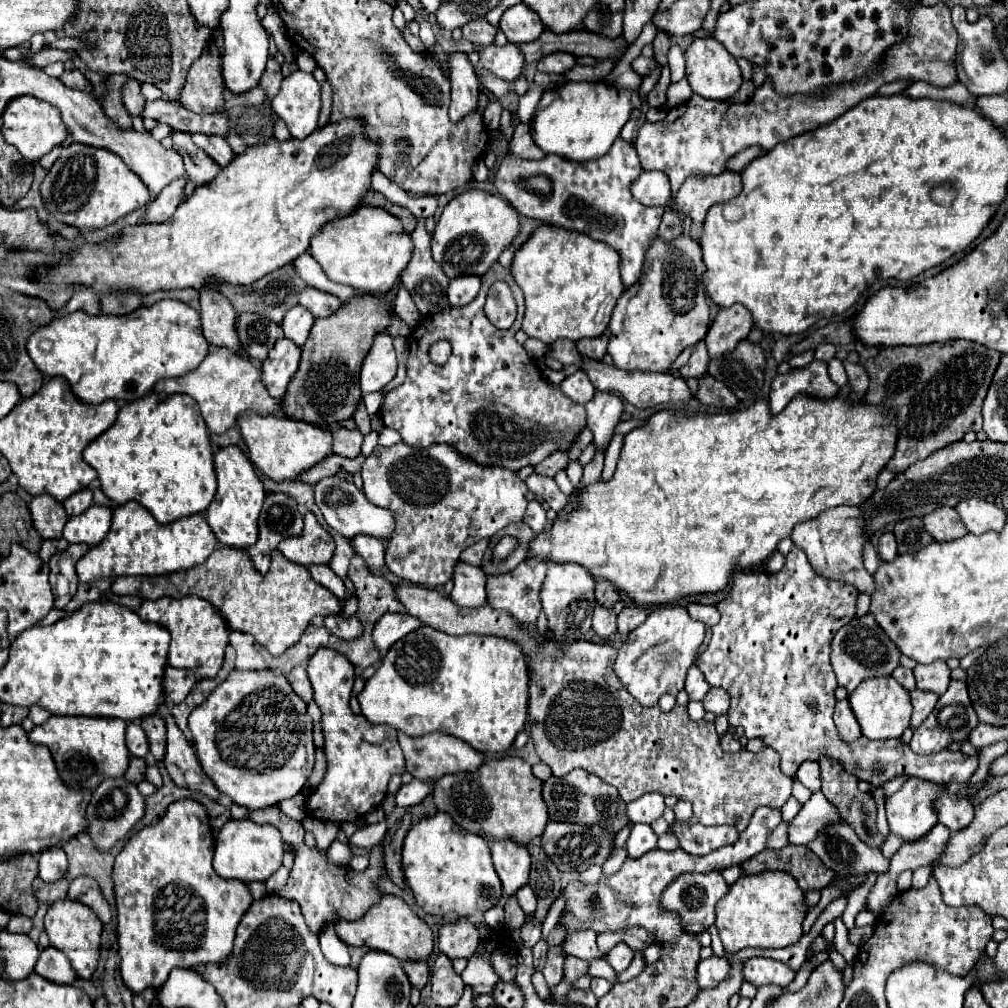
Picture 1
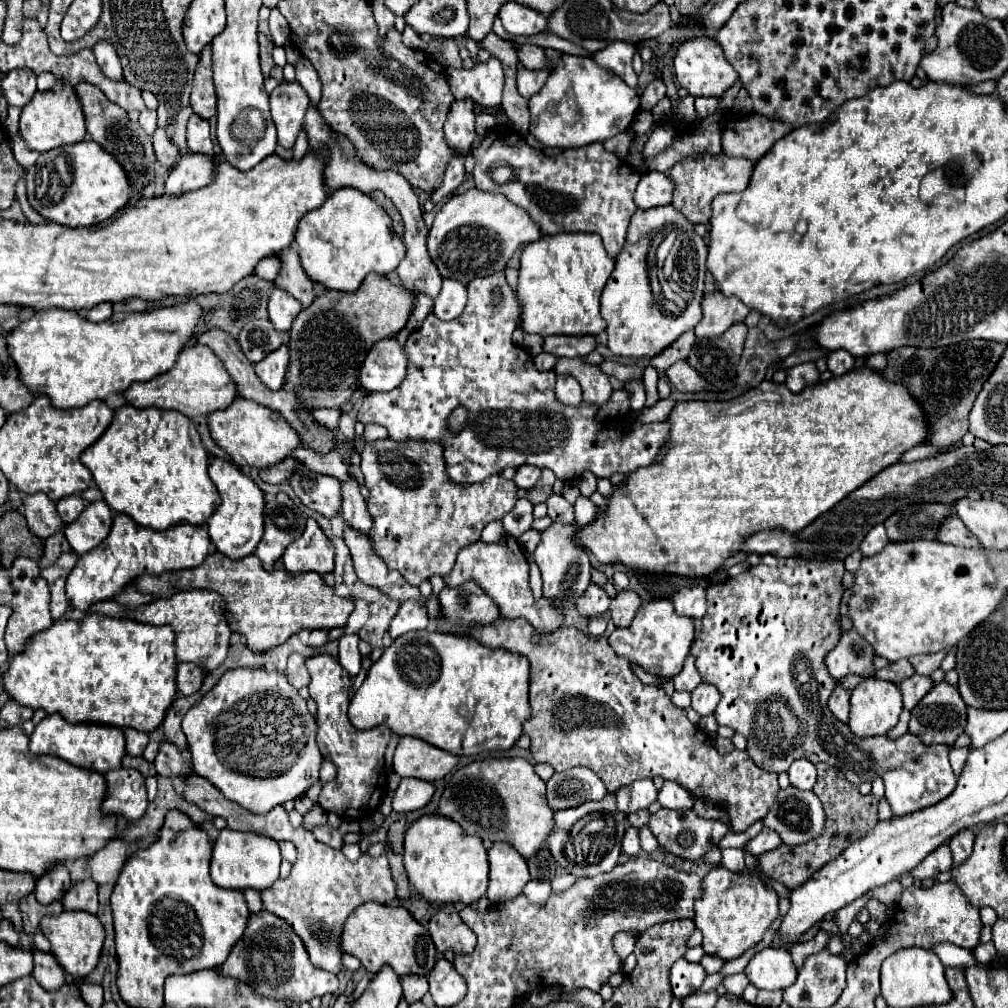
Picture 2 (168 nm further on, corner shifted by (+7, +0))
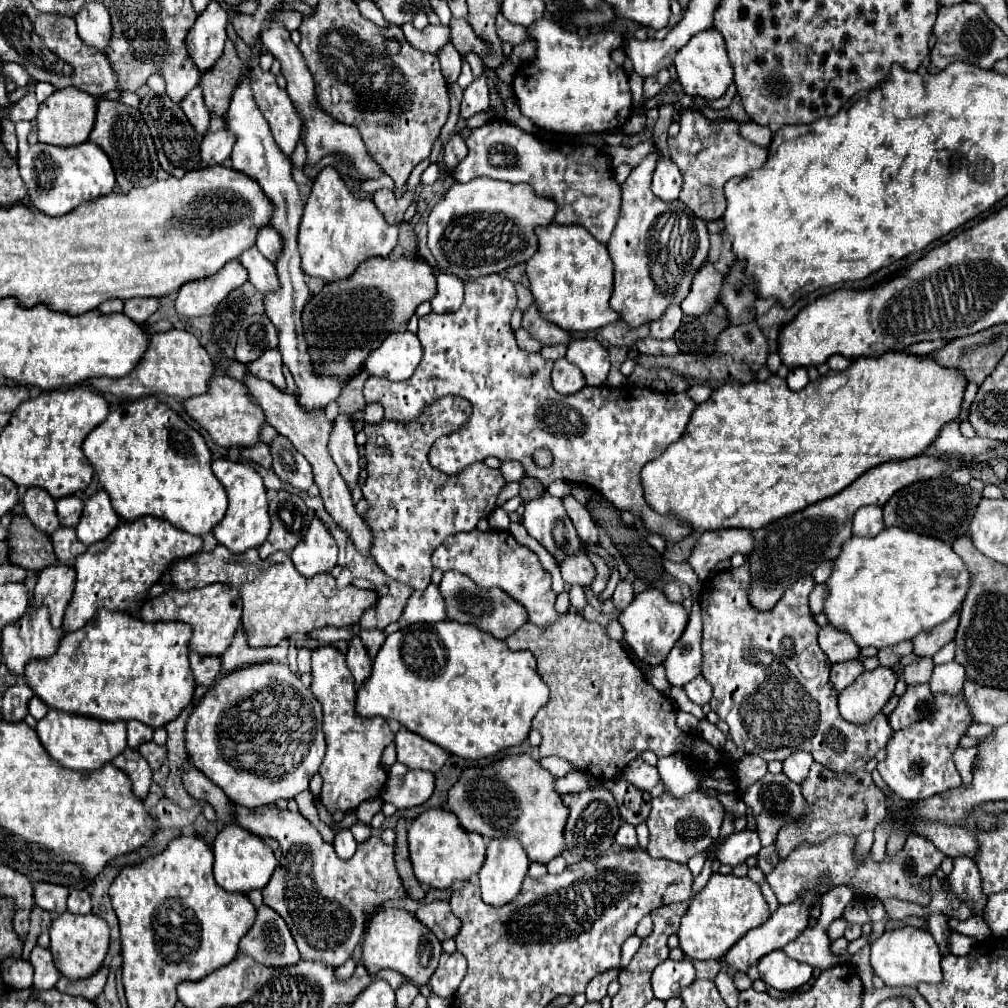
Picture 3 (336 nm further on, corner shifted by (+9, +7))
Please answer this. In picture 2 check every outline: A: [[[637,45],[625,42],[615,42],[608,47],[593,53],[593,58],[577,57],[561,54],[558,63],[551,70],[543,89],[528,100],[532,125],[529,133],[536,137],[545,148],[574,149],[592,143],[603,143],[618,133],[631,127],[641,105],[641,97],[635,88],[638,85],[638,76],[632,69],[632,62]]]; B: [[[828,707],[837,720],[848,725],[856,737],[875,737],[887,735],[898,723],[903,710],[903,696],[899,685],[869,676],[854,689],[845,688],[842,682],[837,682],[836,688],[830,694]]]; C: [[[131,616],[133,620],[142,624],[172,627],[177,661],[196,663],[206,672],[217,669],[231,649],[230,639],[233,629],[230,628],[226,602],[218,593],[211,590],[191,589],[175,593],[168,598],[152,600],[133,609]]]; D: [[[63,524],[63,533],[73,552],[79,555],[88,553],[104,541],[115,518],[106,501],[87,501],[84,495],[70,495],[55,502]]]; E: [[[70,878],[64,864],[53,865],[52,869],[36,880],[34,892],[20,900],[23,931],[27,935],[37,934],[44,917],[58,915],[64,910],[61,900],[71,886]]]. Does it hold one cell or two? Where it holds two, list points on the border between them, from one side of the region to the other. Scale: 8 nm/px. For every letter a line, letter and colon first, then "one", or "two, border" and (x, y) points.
A: two, border (593, 57), (598, 64), (615, 72), (628, 85), (634, 88)
B: two, border (851, 689), (848, 707), (847, 724)
C: one
D: two, border (88, 501), (77, 517), (71, 523), (63, 526)
E: two, border (33, 893), (35, 898), (43, 904), (48, 904), (54, 900), (60, 901)

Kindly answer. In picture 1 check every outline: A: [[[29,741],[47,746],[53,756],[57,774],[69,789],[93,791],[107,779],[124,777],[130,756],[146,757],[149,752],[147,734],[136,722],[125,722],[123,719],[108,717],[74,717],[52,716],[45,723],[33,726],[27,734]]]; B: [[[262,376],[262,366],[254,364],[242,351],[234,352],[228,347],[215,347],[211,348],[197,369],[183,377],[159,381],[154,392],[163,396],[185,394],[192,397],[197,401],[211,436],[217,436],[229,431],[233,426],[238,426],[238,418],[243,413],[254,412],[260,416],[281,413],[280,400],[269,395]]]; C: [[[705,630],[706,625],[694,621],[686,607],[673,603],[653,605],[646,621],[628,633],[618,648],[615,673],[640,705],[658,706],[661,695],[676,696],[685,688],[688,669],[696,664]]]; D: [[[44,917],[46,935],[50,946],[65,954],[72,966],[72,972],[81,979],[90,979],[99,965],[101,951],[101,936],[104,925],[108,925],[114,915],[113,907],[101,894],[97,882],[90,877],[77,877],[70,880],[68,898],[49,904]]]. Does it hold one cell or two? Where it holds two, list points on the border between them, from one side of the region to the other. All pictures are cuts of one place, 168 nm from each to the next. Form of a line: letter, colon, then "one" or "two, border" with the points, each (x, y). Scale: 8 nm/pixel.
A: two, border (127, 723), (124, 741), (130, 755)
B: one
C: one
D: two, border (68, 898), (85, 904), (103, 925)

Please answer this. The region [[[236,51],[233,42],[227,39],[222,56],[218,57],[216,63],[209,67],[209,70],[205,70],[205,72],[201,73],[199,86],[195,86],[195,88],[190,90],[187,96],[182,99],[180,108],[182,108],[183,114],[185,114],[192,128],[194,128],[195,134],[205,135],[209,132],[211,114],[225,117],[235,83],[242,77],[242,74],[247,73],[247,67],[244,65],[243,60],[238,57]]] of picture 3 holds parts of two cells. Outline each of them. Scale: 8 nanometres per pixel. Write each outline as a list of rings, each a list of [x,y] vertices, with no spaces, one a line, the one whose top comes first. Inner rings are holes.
[[[227,39],[222,56],[209,70],[201,73],[199,88],[207,110],[216,116],[225,117],[235,83],[247,73],[247,67],[238,57],[235,45]]]
[[[195,86],[182,99],[180,108],[182,108],[183,114],[185,114],[187,120],[191,123],[192,128],[194,128],[195,134],[205,135],[209,132],[211,113],[209,113],[203,102],[203,93],[199,86]]]

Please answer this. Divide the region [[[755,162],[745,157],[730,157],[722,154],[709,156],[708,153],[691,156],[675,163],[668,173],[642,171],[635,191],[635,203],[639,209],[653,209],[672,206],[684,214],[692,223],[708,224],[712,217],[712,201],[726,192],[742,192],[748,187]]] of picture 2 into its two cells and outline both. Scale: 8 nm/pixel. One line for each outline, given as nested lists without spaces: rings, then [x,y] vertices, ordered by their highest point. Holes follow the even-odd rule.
[[[708,153],[691,156],[675,163],[668,174],[675,184],[671,206],[684,214],[692,223],[708,224],[712,217],[712,201],[726,192],[742,192],[748,187],[755,162],[745,157],[730,157],[722,154],[709,156]]]
[[[642,171],[635,191],[635,203],[639,209],[671,206],[675,184],[668,173]]]

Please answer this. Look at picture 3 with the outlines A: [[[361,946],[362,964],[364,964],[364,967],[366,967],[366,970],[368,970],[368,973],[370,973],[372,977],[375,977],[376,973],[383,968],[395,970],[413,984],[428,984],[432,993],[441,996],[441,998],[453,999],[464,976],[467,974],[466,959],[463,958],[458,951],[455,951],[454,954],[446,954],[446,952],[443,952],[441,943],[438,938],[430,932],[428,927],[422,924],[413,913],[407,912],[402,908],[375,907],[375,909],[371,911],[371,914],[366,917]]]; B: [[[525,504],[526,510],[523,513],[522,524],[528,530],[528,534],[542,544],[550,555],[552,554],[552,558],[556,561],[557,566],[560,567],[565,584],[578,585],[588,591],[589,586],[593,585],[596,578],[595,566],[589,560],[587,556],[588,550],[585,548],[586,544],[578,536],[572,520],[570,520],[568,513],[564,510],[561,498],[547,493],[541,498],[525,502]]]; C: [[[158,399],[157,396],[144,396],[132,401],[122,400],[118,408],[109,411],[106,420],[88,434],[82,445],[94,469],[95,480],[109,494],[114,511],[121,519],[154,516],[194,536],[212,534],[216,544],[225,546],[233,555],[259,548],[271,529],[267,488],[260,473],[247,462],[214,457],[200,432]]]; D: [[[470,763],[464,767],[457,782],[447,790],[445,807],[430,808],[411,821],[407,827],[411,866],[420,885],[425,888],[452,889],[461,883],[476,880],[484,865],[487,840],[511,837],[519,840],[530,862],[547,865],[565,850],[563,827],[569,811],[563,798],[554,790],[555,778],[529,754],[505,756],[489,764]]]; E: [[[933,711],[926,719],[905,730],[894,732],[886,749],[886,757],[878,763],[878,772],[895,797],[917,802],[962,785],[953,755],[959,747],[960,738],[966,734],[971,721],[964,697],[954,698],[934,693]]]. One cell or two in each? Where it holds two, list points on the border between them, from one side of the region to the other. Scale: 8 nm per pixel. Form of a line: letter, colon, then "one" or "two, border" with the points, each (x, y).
A: two, border (443, 952), (435, 968), (427, 983)
B: two, border (584, 548), (575, 556), (568, 557), (561, 564), (561, 567)
C: two, border (214, 457), (210, 467), (226, 494), (226, 508), (210, 533)
D: two, border (445, 807), (457, 817), (459, 823), (466, 830), (479, 833), (486, 840)
E: one

